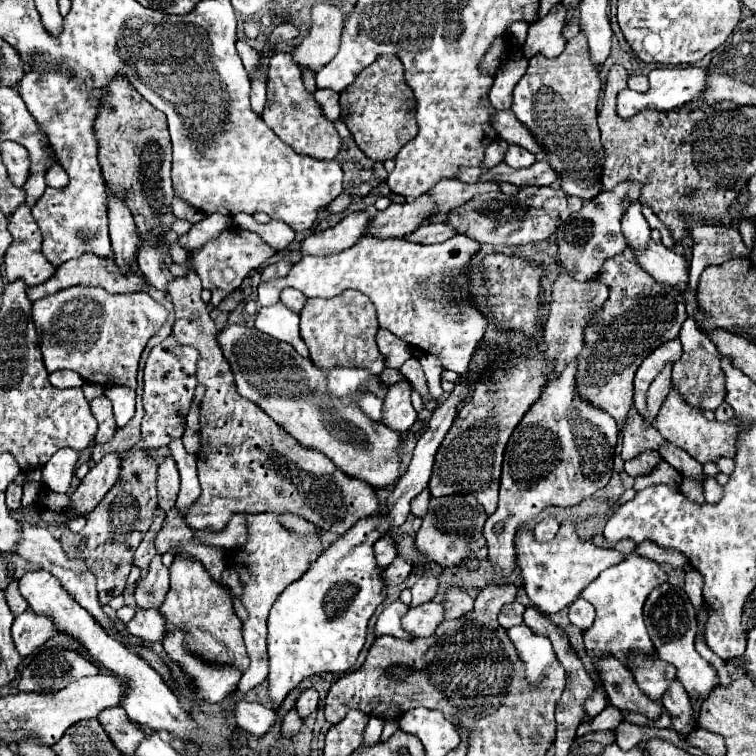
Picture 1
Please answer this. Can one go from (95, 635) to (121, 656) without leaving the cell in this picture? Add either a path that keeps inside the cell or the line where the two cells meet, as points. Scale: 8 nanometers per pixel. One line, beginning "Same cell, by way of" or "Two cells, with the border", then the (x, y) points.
Same cell, by way of (107, 649)

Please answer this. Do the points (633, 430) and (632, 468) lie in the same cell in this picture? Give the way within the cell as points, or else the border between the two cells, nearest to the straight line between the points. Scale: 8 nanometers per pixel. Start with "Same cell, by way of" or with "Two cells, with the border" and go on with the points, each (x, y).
Two cells, with the border (625, 462), (630, 461), (630, 459), (634, 459), (634, 457), (637, 457), (640, 453), (645, 453), (648, 451), (658, 452)

